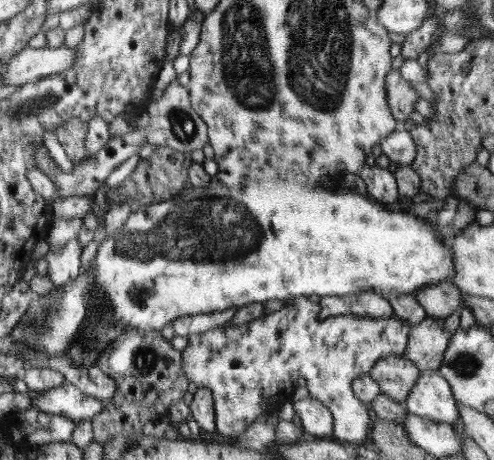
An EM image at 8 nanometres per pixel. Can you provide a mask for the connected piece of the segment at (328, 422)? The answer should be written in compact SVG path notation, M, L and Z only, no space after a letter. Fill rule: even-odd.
M306 397L294 401L293 408L300 417L302 429L317 439L331 440L334 432L332 413L321 401Z

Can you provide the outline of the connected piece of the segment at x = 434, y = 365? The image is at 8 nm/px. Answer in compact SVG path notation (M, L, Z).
M427 316L422 322L411 326L408 344L403 356L412 361L420 371L424 369L439 369L448 348L452 334L443 327L443 321Z

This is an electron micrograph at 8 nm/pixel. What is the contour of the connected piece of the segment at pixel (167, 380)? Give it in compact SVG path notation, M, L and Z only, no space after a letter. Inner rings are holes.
M129 329L120 332L96 361L96 367L116 380L116 393L104 403L102 412L94 415L92 426L95 439L99 442L104 438L108 440L112 436L124 436L124 434L133 434L136 439L143 436L143 430L146 430L148 422L158 422L160 418L170 419L170 410L168 410L170 405L190 394L190 379L186 377L182 364L184 364L182 351L174 349L172 343L162 337L161 331Z

